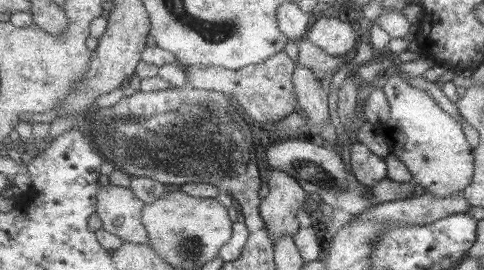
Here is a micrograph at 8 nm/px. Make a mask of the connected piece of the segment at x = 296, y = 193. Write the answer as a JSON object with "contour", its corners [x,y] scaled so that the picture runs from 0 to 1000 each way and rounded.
{"contour":[[[576,626],[562,633],[552,678],[556,711],[537,781],[564,900],[589,870],[610,878],[620,856],[614,789],[626,774],[640,719],[610,656]]]}

